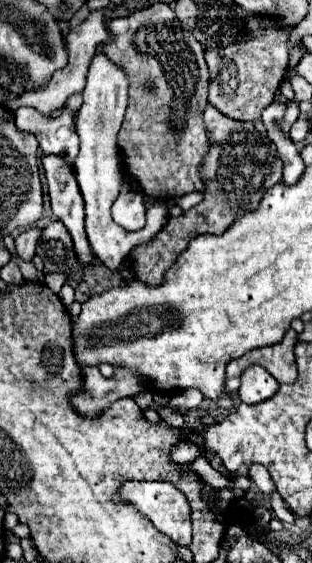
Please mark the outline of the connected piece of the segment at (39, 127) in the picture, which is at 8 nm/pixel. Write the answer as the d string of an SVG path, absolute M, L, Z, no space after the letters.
M74 94L66 100L66 106L58 116L42 116L30 106L16 110L16 126L24 132L32 132L46 154L66 154L68 162L74 162L78 154L78 136L74 130L74 114L82 106L82 94Z

